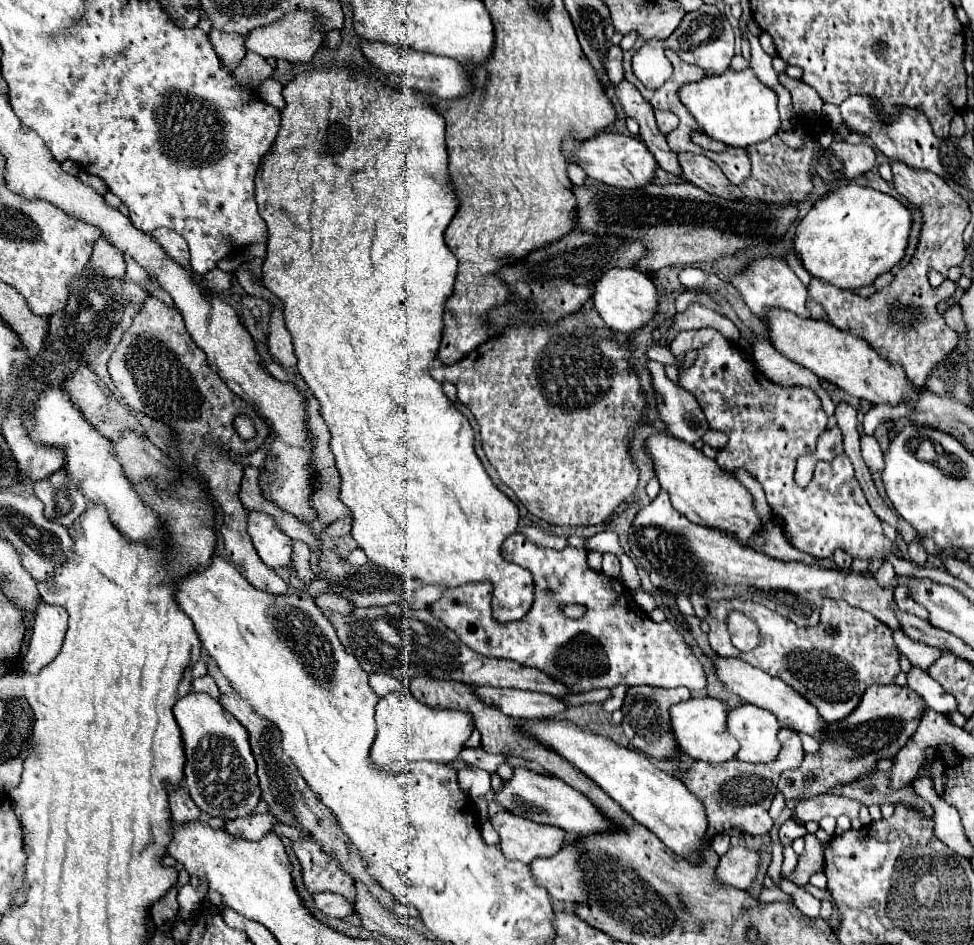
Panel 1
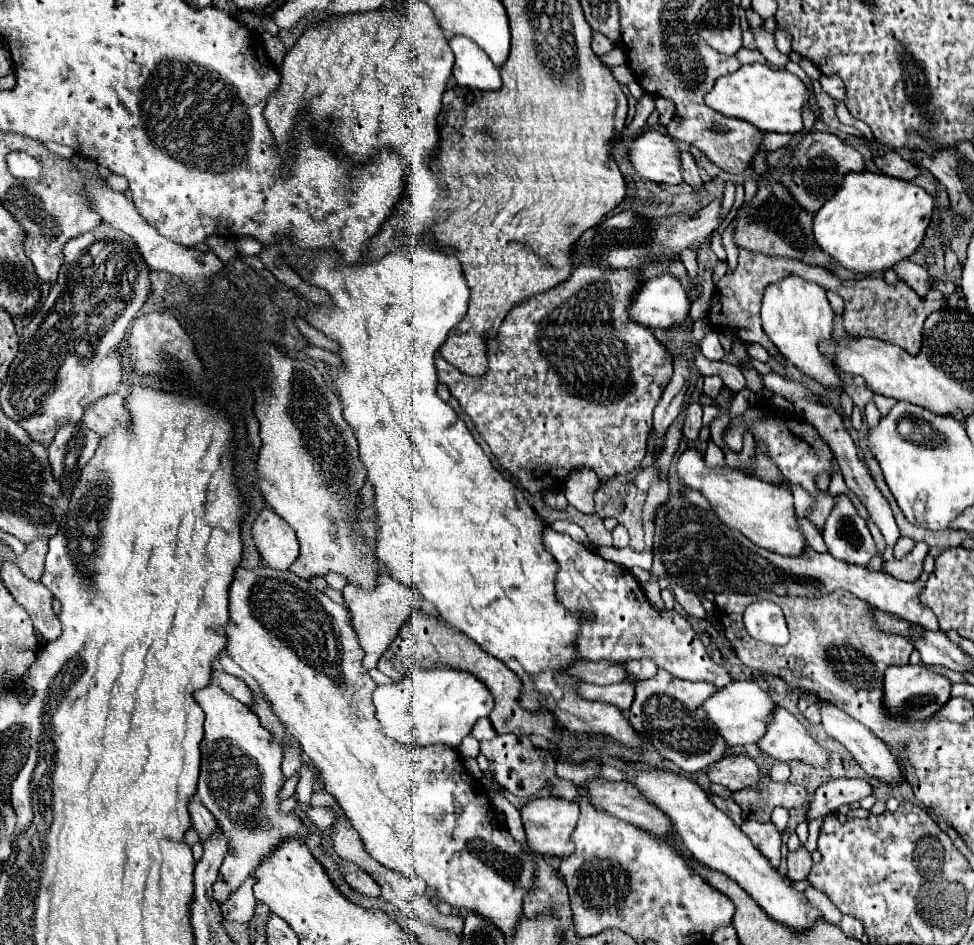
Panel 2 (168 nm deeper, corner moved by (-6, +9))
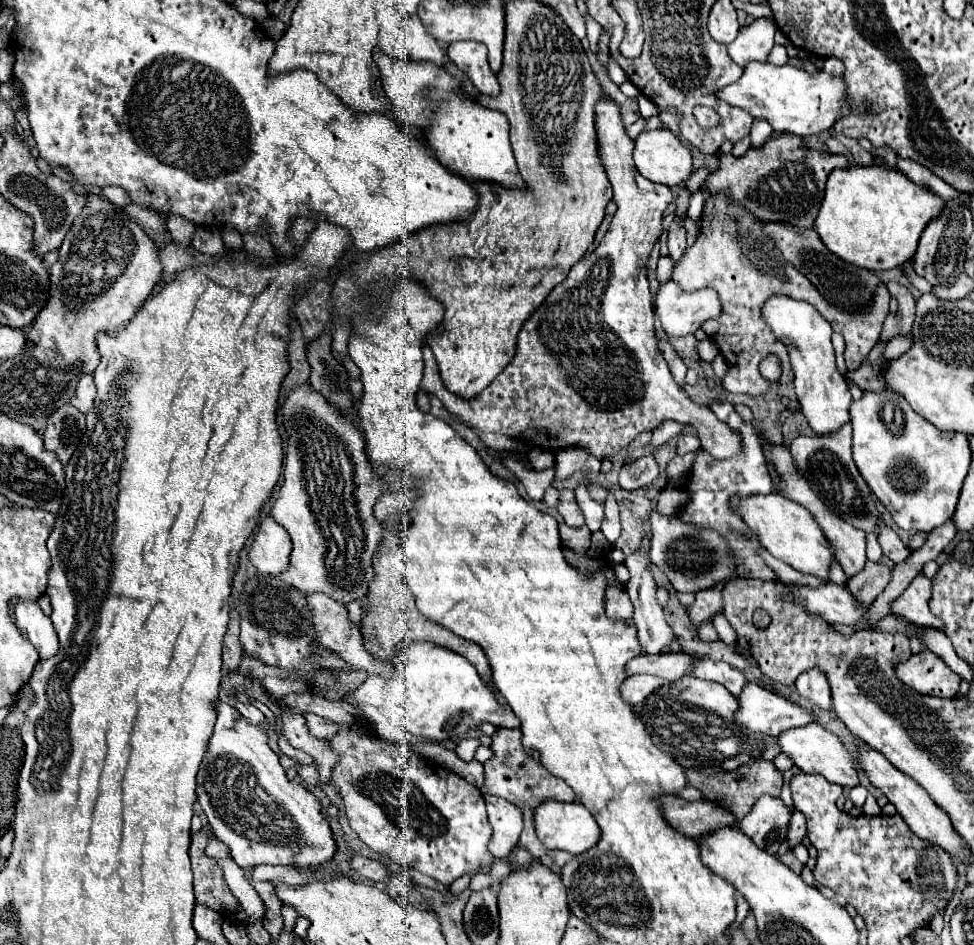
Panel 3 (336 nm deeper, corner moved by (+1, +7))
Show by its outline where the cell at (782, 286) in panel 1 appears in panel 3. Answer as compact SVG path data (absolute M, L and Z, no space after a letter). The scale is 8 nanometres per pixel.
M771 295L761 309L761 317L765 325L773 331L773 335L787 347L791 369L795 375L795 395L801 403L803 415L809 421L809 427L821 435L837 431L843 423L849 421L851 393L845 377L835 365L835 351L831 345L833 329L829 321L811 303L787 295Z

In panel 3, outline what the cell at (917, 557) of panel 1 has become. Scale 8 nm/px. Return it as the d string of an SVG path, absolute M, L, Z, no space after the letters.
M867 561L865 569L861 573L857 573L851 581L849 581L849 591L853 591L853 595L857 599L861 599L861 603L871 605L875 601L875 597L887 587L887 583L891 581L891 569L887 565L881 563L873 563Z

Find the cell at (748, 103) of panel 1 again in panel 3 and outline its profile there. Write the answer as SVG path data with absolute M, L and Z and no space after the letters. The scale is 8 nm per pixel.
M751 61L739 81L717 91L717 99L741 107L755 119L765 119L775 133L793 133L799 137L815 135L829 129L837 117L847 111L863 111L857 107L849 107L845 103L845 83L843 79L829 79L819 71L815 77L805 69L797 69L793 65L771 65Z

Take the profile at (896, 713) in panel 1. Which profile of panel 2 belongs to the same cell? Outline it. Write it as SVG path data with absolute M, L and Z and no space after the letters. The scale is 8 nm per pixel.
M922 663L918 665L904 665L904 667L888 667L884 677L884 699L886 709L892 715L910 717L910 719L926 719L936 715L950 699L950 679L926 669Z

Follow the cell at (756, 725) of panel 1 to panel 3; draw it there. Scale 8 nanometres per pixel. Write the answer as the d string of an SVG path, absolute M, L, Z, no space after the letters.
M809 723L805 727L783 731L775 741L777 741L781 753L785 753L795 763L795 767L799 771L823 775L829 783L837 783L843 789L859 785L859 777L857 777L857 769L855 769L855 759L845 751L841 741L833 733L825 731L821 725Z

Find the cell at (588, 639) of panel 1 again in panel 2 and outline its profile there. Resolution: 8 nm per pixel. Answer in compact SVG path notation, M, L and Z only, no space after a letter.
M550 527L544 533L544 545L560 565L556 575L558 599L566 605L566 609L584 609L586 613L596 615L596 621L580 623L576 645L582 659L628 663L632 659L650 657L658 667L686 681L708 681L718 687L734 681L724 667L716 665L708 657L702 641L696 637L692 625L682 615L676 611L658 613L648 603L646 595L640 589L640 583L628 569L622 569L602 555L588 551L568 533L560 533Z

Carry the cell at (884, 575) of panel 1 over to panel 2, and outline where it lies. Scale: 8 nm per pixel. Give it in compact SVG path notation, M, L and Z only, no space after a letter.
M900 537L898 539L898 543L894 545L894 557L896 559L902 559L908 551L912 551L914 549L914 539L910 539L910 537Z

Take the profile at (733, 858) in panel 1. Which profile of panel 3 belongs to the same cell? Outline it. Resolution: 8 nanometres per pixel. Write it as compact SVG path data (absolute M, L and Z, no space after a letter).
M763 795L755 803L751 813L737 823L737 827L747 837L751 837L757 847L767 851L769 855L775 855L787 835L789 819L791 819L791 811L785 809L781 799Z

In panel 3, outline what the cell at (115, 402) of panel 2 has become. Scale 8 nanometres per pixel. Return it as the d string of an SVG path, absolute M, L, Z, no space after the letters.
M83 375L83 377L79 379L77 393L75 393L75 397L71 399L71 405L77 407L81 413L89 413L89 411L93 409L95 397L97 397L97 387L95 387L95 383L93 383L93 375Z

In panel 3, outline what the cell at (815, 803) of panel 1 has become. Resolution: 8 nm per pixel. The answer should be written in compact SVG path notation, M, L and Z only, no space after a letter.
M751 759L749 763L737 767L735 771L729 771L723 779L701 779L701 775L697 775L697 769L687 769L685 771L687 781L699 789L711 803L717 803L719 807L731 811L735 815L737 821L741 821L757 803L757 799L761 795L771 795L771 797L779 797L781 795L781 787L783 787L783 775L775 769L775 765L771 761L765 759Z

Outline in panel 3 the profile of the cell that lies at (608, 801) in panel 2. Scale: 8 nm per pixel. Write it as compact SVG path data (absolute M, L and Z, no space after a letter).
M665 795L659 801L665 821L689 839L697 839L699 835L705 835L717 827L735 825L735 819L729 815L729 811L709 801L685 801L673 795Z

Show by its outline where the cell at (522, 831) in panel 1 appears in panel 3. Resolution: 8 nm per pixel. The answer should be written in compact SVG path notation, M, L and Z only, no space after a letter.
M555 799L543 801L533 811L533 825L535 825L539 841L551 851L567 851L571 855L579 855L579 853L585 853L587 849L591 849L595 845L595 841L599 839L597 821L577 801L573 801L573 803L561 803L561 801L555 801Z

